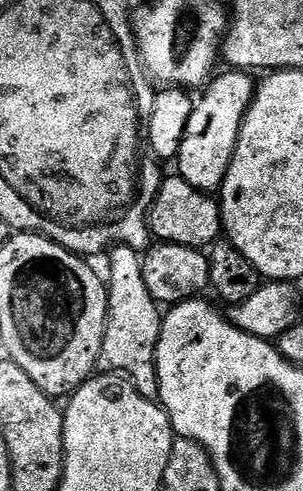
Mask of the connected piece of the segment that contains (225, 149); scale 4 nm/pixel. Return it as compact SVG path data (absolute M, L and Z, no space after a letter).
M246 72L226 73L230 74L220 75L219 73L201 91L202 99L199 97L195 101L194 111L188 120L188 128L184 132L184 140L180 144L180 152L176 159L177 173L197 190L214 192L221 187L238 143L238 133L242 127L246 109L254 101L255 79L250 79L253 77Z

